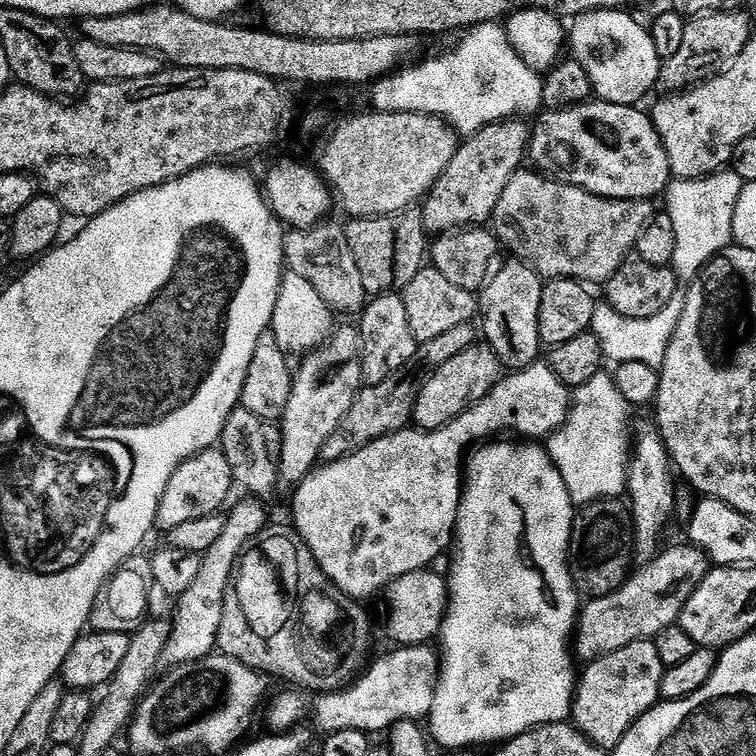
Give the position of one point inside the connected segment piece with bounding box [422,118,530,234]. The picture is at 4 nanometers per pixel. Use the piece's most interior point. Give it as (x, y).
(466, 194)

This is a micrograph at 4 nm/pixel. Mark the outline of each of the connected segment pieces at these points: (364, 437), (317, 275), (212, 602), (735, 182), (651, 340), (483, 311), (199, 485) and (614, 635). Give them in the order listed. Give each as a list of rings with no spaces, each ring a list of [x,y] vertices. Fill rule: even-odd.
[[[472,324],[454,326],[454,330],[449,330],[447,334],[442,334],[439,338],[430,338],[430,342],[419,345],[411,362],[411,367],[402,372],[390,374],[386,382],[369,384],[361,387],[356,393],[356,401],[350,406],[346,418],[342,418],[340,428],[326,438],[326,442],[320,451],[320,460],[331,462],[340,460],[350,452],[355,452],[357,448],[364,447],[369,440],[377,436],[389,436],[391,432],[405,431],[413,423],[412,411],[418,402],[420,387],[426,379],[425,373],[420,373],[416,368],[428,368],[435,370],[446,366],[454,354],[462,354],[471,344],[477,343],[478,332]]]
[[[321,222],[313,228],[298,228],[289,231],[284,237],[284,258],[287,271],[306,278],[318,294],[328,303],[333,313],[364,311],[369,299],[367,290],[362,286],[362,274],[358,270],[358,262],[354,262],[354,253],[350,251],[350,242],[346,238],[341,225]]]
[[[244,498],[244,501],[233,510],[227,513],[224,521],[224,529],[218,542],[214,542],[214,546],[210,546],[208,551],[203,553],[200,561],[200,569],[198,570],[198,578],[194,578],[194,582],[188,587],[183,594],[175,601],[176,604],[176,620],[171,623],[172,634],[168,643],[166,660],[169,665],[188,664],[192,660],[200,660],[203,656],[213,655],[214,649],[217,647],[220,638],[220,623],[222,622],[222,614],[224,613],[224,600],[230,595],[228,588],[228,579],[233,579],[234,573],[238,568],[238,561],[244,555],[248,542],[258,535],[266,526],[264,520],[264,508],[259,499]]]
[[[731,170],[697,180],[673,179],[666,189],[666,215],[674,222],[674,258],[670,265],[681,281],[695,280],[708,261],[733,243],[732,219],[745,182]]]
[[[677,294],[673,300],[666,302],[666,306],[662,310],[658,310],[658,314],[654,314],[654,318],[622,318],[622,314],[618,314],[618,310],[614,310],[606,302],[600,302],[597,303],[596,309],[594,310],[594,318],[592,319],[590,331],[598,338],[604,355],[609,361],[646,362],[646,366],[659,370],[659,368],[664,365],[666,350],[670,346],[670,338],[678,326],[678,318],[682,314],[683,305],[683,295]]]
[[[515,258],[509,259],[509,264],[504,264],[500,269],[493,271],[489,275],[482,291],[478,296],[478,320],[479,323],[484,323],[484,332],[482,328],[482,336],[486,341],[489,348],[494,350],[494,354],[499,358],[501,365],[508,370],[519,370],[522,368],[529,368],[531,364],[537,363],[541,359],[540,351],[542,351],[542,345],[540,343],[540,331],[538,330],[538,310],[542,306],[542,290],[544,289],[545,281],[538,275],[536,269],[531,264],[525,264],[522,260]]]
[[[216,446],[207,448],[205,452],[199,452],[188,460],[183,460],[178,470],[174,470],[166,486],[166,494],[162,494],[158,502],[155,527],[161,528],[161,533],[167,534],[174,530],[174,526],[182,526],[194,518],[206,518],[210,514],[220,512],[231,492],[234,492],[234,481],[228,453],[221,452]]]
[[[665,547],[659,556],[633,571],[624,584],[608,596],[588,600],[581,607],[574,629],[574,656],[577,661],[591,662],[630,646],[630,642],[652,640],[662,630],[679,621],[682,606],[710,571],[710,561],[700,548]]]

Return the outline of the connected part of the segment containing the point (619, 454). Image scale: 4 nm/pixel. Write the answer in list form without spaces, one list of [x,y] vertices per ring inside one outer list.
[[[602,370],[575,389],[572,397],[573,406],[569,409],[568,421],[549,437],[546,451],[562,476],[573,505],[617,499],[627,491],[630,444],[626,442],[626,420],[630,405],[618,393],[611,375]]]

